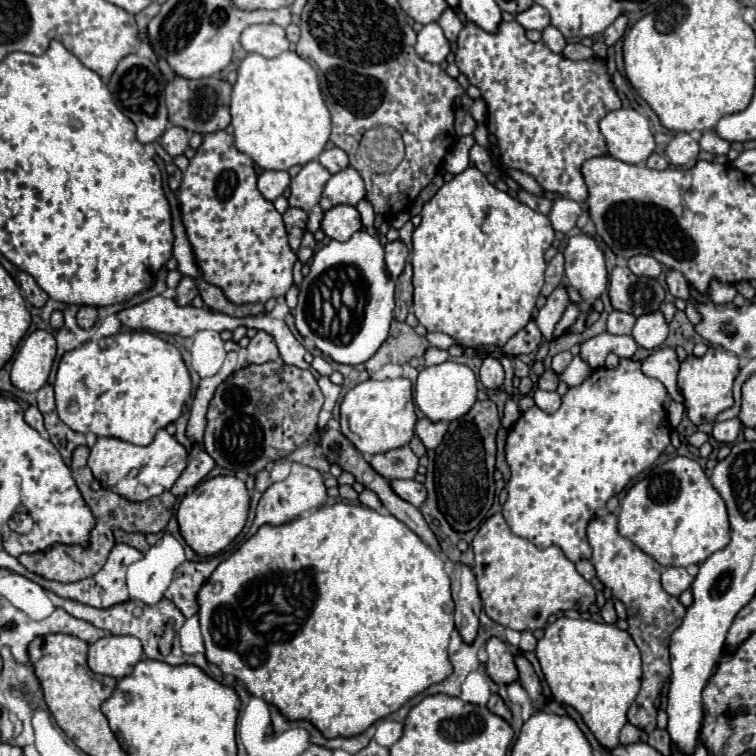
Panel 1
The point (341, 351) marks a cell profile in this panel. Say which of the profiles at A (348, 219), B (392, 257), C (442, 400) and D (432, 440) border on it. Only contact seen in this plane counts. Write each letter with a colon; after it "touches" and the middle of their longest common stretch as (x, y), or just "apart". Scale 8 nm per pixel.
A: touches (348, 239)
B: touches (386, 267)
C: apart
D: apart

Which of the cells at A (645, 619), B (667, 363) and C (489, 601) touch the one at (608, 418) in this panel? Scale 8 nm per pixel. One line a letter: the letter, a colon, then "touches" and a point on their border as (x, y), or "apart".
A: touches (586, 532)
B: touches (655, 379)
C: touches (534, 543)

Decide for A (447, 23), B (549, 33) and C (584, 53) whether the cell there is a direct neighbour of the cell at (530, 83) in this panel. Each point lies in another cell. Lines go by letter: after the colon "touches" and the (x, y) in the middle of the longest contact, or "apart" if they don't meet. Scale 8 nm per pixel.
A: touches (460, 31)
B: touches (549, 47)
C: touches (576, 59)

